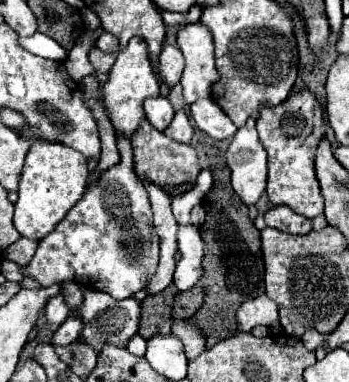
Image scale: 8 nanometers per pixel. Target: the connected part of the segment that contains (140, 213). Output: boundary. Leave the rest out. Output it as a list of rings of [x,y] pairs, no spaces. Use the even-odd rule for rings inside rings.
[[[116,134],[116,141],[121,157],[120,163],[102,171],[96,183],[88,183],[84,197],[66,213],[66,217],[50,235],[38,241],[36,255],[32,257],[30,265],[22,267],[24,277],[34,277],[42,287],[50,287],[52,283],[78,281],[84,287],[110,293],[116,299],[126,299],[148,285],[150,277],[158,267],[158,235],[152,227],[148,193],[144,185],[138,183],[140,179],[134,175],[132,169],[131,142],[120,134]]]

